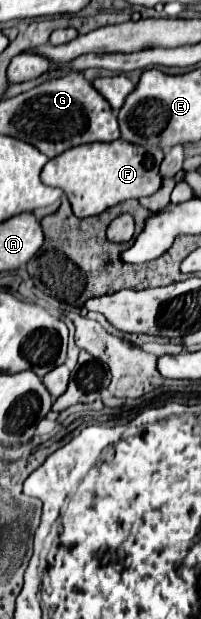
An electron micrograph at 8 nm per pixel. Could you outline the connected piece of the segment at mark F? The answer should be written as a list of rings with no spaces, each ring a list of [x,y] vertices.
[[[124,139],[112,143],[90,143],[64,151],[48,161],[42,169],[42,181],[50,187],[60,187],[72,203],[76,217],[94,217],[128,199],[150,197],[160,189],[160,163],[164,151],[158,147],[138,147]]]

